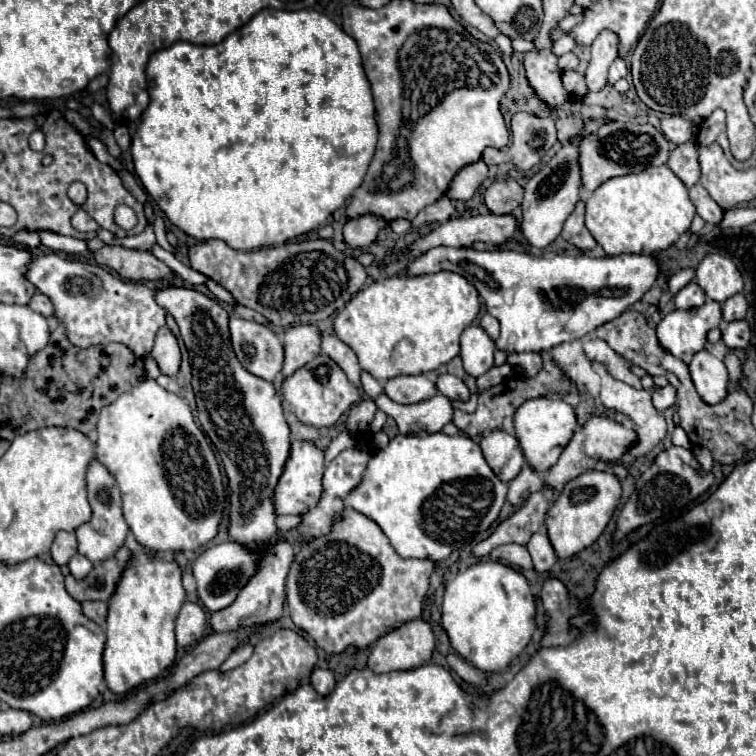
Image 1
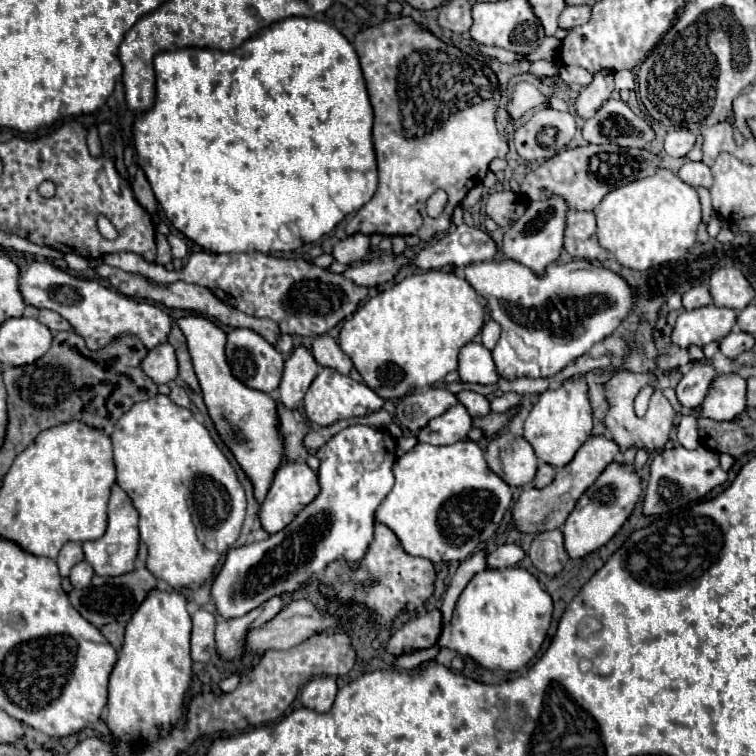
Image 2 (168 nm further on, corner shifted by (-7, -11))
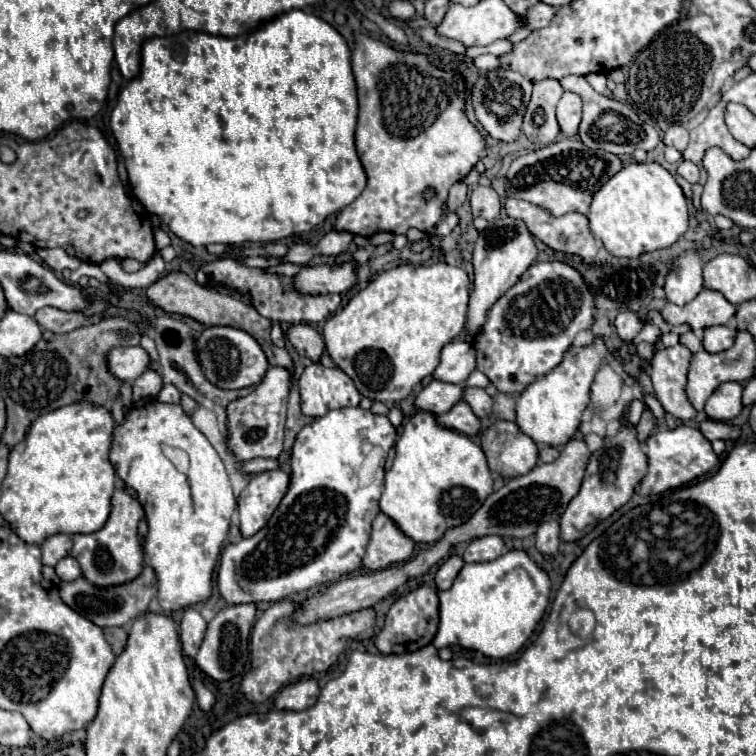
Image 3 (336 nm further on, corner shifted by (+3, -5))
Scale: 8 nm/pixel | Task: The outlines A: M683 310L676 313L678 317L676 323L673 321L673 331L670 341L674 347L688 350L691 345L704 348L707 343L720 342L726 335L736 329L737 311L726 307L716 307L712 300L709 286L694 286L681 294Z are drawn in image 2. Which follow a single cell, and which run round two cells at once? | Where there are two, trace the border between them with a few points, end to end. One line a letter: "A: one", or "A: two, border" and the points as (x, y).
A: two, border (713, 302), (698, 306), (683, 310)

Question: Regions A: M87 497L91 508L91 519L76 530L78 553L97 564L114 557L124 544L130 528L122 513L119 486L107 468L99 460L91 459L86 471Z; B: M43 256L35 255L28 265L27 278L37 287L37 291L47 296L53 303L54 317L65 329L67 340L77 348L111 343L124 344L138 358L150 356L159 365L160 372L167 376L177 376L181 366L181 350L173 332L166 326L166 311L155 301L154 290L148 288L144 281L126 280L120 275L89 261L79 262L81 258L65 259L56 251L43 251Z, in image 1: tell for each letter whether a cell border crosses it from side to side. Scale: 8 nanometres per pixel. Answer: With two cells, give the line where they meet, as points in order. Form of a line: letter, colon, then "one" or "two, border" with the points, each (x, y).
A: one
B: two, border (165, 325), (156, 332), (153, 345), (148, 354)

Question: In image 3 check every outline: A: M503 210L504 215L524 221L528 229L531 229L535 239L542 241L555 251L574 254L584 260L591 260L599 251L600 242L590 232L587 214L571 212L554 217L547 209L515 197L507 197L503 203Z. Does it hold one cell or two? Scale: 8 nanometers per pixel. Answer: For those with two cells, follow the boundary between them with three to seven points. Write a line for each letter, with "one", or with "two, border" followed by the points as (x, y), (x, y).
A: one

